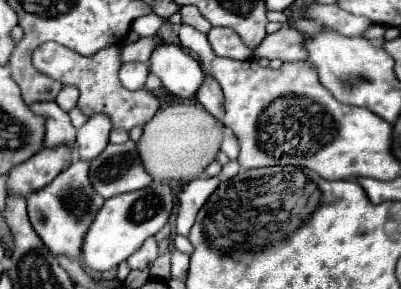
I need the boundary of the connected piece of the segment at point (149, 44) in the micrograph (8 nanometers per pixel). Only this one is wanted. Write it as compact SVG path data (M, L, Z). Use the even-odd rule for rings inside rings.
M140 37L136 43L124 43L120 49L120 61L122 63L132 63L132 61L142 61L146 63L158 45L158 37Z

